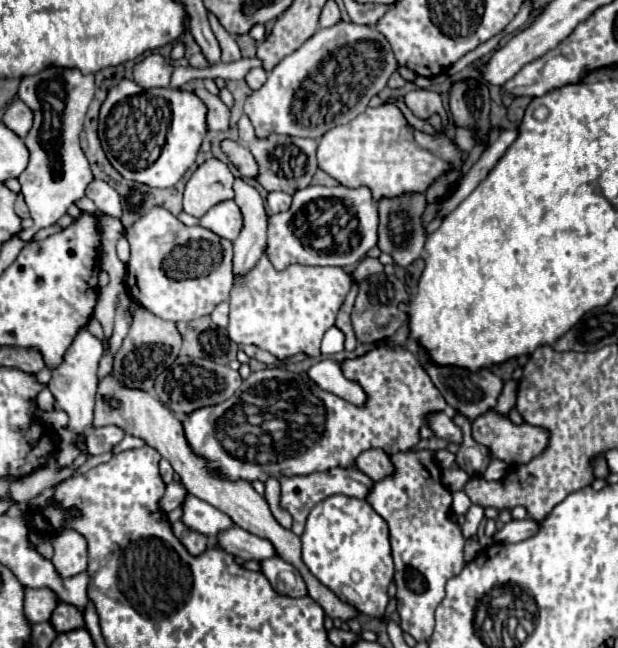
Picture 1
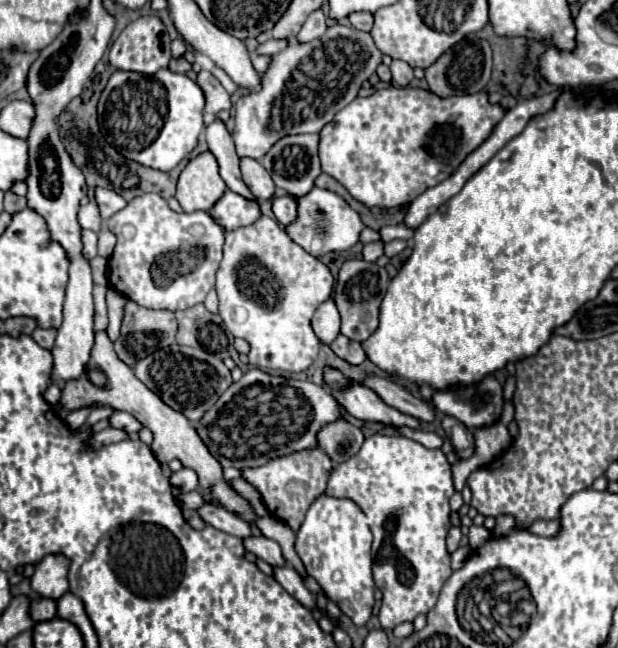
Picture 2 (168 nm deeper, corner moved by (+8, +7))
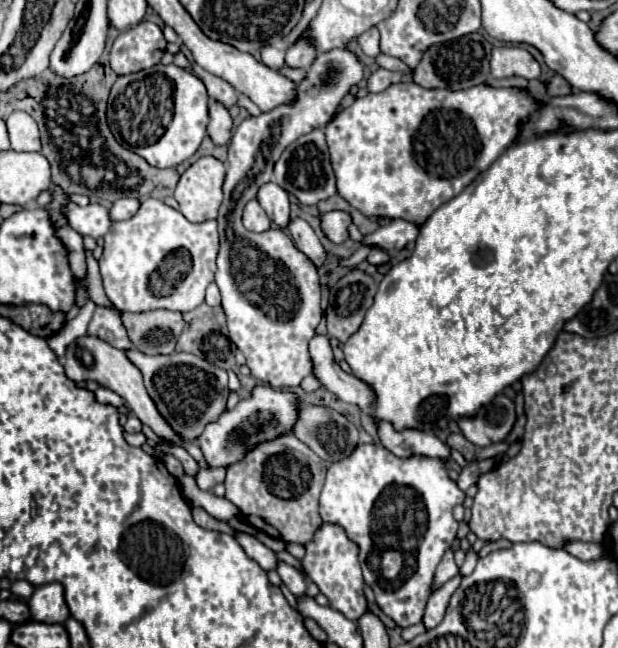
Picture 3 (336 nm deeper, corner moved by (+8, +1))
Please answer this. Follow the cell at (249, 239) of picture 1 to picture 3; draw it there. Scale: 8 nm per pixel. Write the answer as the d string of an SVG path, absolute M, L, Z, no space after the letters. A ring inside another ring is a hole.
M209 100L209 126L207 132L213 138L215 144L227 144L231 140L231 128L233 128L233 118L229 110L215 100Z

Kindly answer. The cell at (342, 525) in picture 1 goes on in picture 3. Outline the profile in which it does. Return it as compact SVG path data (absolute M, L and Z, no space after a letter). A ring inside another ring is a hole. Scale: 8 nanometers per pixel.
M323 524L315 532L313 542L305 546L305 550L307 554L301 564L307 570L309 578L319 586L321 594L327 596L329 606L341 612L349 620L361 618L361 614L365 614L367 610L367 600L363 596L363 576L361 576L361 566L357 560L357 546L353 546L353 542L345 538L345 532L341 530L341 526Z

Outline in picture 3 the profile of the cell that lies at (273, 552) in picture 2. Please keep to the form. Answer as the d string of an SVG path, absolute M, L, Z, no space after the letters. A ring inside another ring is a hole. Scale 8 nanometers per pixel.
M279 562L277 572L279 572L283 584L291 590L293 596L297 596L297 598L307 596L307 582L305 582L305 578L303 578L293 566L289 566L289 564L285 564L285 562Z

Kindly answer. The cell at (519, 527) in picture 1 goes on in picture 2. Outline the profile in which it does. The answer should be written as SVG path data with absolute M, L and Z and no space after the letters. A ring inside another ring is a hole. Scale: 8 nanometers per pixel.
M535 520L525 530L531 534L537 534L537 536L555 536L557 528L559 528L557 520Z

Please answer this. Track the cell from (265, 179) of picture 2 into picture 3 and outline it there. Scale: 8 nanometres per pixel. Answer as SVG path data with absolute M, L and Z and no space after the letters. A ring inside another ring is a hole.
M273 182L261 186L261 190L257 192L257 200L271 222L275 222L283 230L289 226L289 194L281 186Z

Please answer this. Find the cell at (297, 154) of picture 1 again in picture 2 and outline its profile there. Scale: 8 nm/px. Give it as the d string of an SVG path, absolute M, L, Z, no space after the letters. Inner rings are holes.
M319 134L283 136L263 156L261 164L271 174L271 178L273 178L273 182L275 182L277 188L283 188L287 194L299 198L299 196L303 196L305 192L309 192L313 188L315 178L321 174L319 156L317 156L317 144L319 144Z

